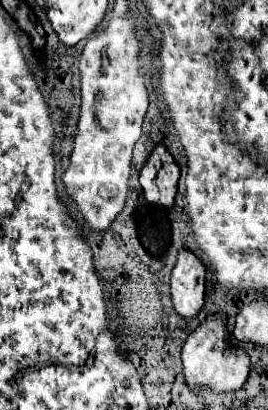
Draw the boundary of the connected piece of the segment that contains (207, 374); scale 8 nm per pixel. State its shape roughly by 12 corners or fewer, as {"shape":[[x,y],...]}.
{"shape":[[206,320],[182,348],[186,384],[232,392],[250,358],[226,324]]}

